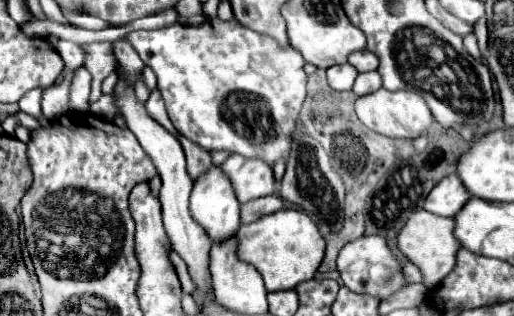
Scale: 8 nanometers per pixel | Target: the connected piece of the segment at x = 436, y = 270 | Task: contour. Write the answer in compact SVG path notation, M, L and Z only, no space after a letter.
M416 210L398 234L398 248L410 262L414 262L422 270L424 284L426 286L436 286L456 266L456 252L462 246L454 236L454 218L436 216L436 214L426 212L426 210Z

